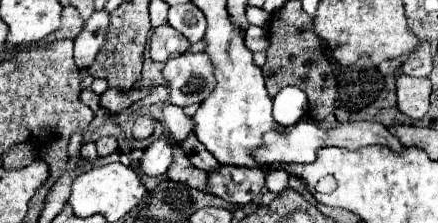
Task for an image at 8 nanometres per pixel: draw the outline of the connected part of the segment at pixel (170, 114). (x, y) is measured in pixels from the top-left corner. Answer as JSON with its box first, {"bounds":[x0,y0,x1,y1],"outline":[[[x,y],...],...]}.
{"bounds":[163,103,195,141],"outline":[[[171,103],[165,105],[165,109],[163,109],[163,123],[169,129],[169,135],[173,139],[179,139],[179,141],[187,139],[195,131],[193,117],[185,115],[183,107],[177,107],[177,105],[171,105]]]}

